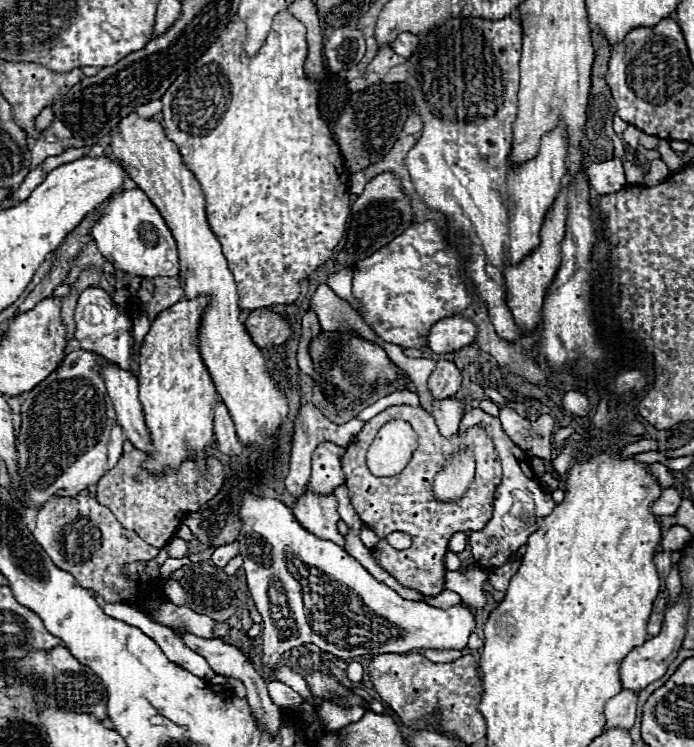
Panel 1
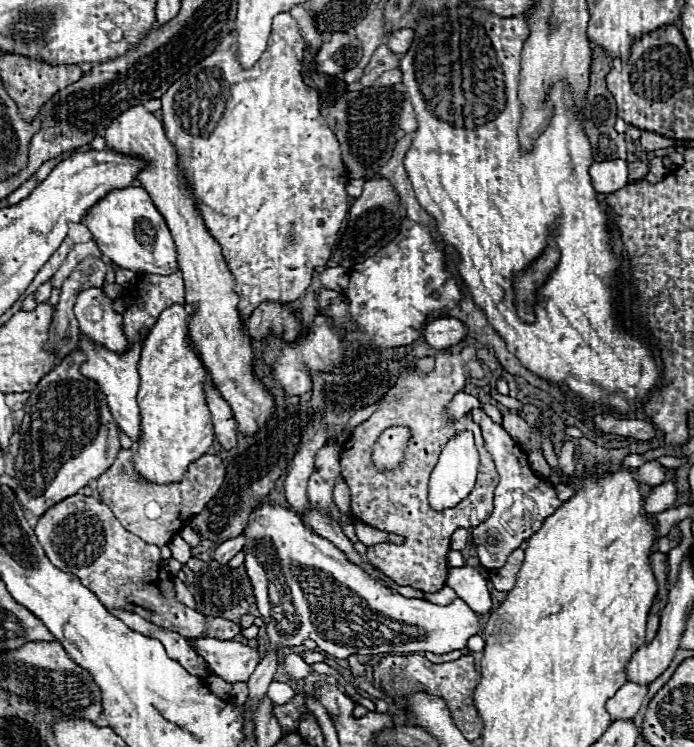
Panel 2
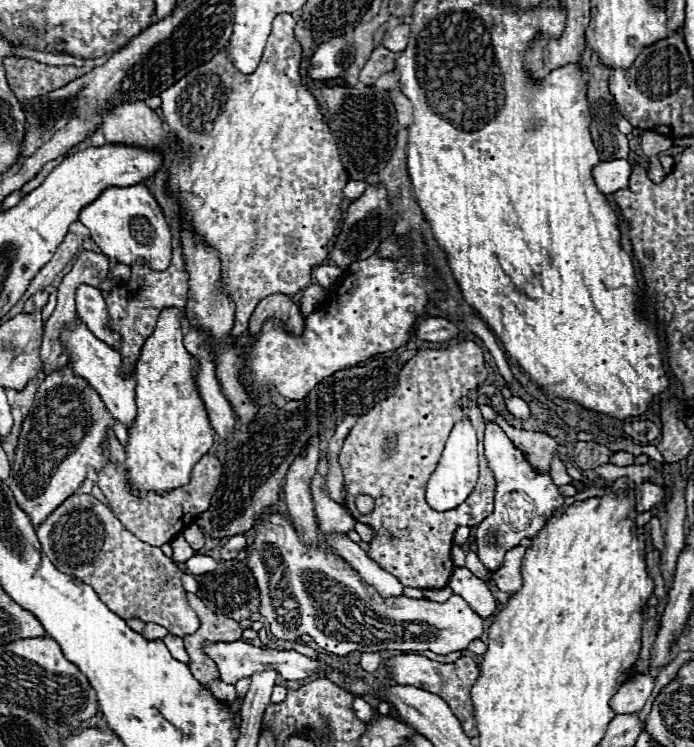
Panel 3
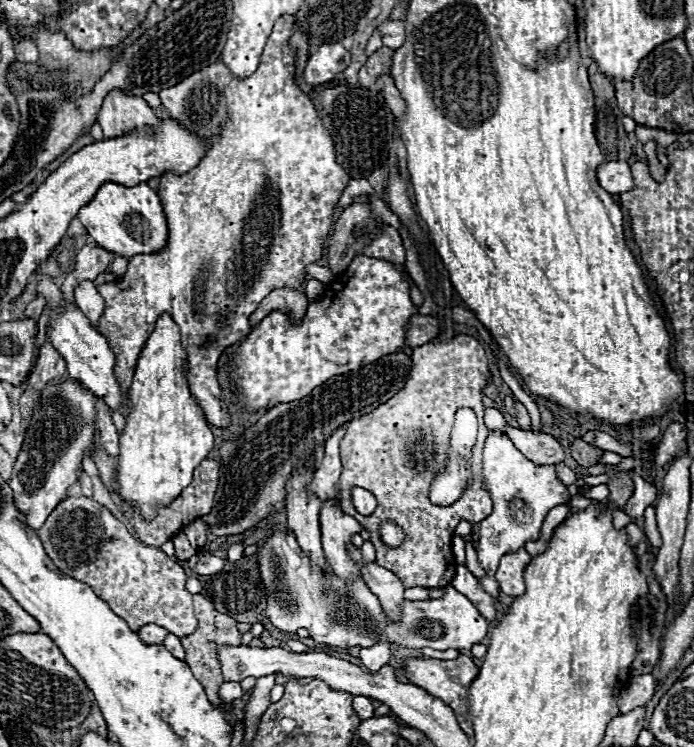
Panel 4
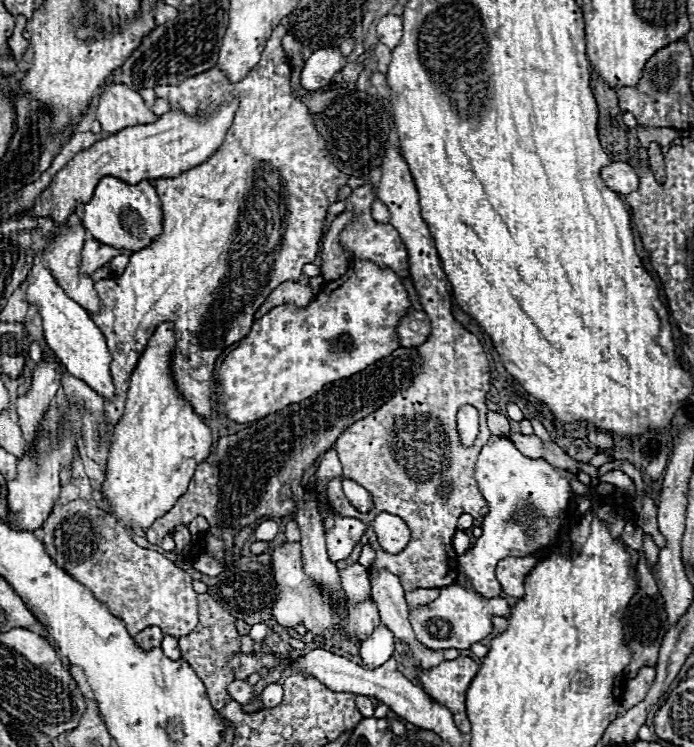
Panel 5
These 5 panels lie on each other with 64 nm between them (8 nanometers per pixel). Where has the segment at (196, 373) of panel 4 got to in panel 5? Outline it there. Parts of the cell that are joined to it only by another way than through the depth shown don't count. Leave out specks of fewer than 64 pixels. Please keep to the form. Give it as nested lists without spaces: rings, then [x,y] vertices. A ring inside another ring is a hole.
[[[288,18],[274,28],[254,72],[236,84],[232,84],[228,76],[214,66],[198,76],[192,76],[190,80],[184,80],[180,86],[154,88],[156,96],[166,98],[172,110],[182,110],[186,114],[202,112],[208,116],[216,112],[220,102],[230,100],[238,100],[238,110],[222,146],[206,162],[176,178],[158,178],[156,192],[164,212],[162,236],[148,248],[130,254],[130,262],[122,276],[94,284],[102,300],[102,308],[92,320],[98,328],[102,328],[114,358],[112,378],[116,384],[116,400],[104,400],[104,412],[112,426],[116,426],[124,414],[126,392],[138,358],[142,356],[156,326],[164,320],[174,322],[176,328],[172,374],[178,390],[200,416],[218,418],[220,412],[216,410],[218,402],[214,386],[214,364],[218,356],[224,348],[248,336],[252,316],[262,306],[266,296],[286,280],[300,282],[302,266],[314,262],[320,252],[328,208],[338,200],[338,192],[348,184],[348,176],[332,164],[326,140],[322,140],[314,126],[314,114],[290,86],[292,66],[282,48],[282,38],[288,34],[286,24]]]

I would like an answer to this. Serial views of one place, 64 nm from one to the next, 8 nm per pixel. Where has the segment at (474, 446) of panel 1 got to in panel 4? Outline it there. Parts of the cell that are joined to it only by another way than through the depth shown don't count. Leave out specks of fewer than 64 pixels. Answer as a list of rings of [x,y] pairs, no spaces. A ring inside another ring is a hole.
[[[464,334],[440,336],[434,342],[414,348],[412,368],[406,374],[404,388],[370,414],[352,420],[348,424],[346,436],[340,442],[344,470],[338,480],[338,504],[370,532],[370,542],[376,548],[376,564],[394,572],[406,588],[448,586],[456,574],[456,562],[452,554],[452,536],[456,526],[462,520],[478,524],[492,512],[492,500],[486,492],[482,476],[482,448],[488,436],[488,428],[482,420],[482,388],[486,386],[486,380],[488,362],[484,346],[476,338]],[[460,408],[472,408],[480,426],[480,438],[472,458],[476,480],[470,488],[466,488],[462,500],[442,508],[428,500],[428,490],[434,476],[446,464],[450,430],[454,424],[454,414]],[[354,486],[364,488],[376,496],[378,508],[370,516],[362,516],[354,510],[350,496]],[[386,520],[404,528],[404,542],[398,548],[388,548],[380,540],[380,522]]]

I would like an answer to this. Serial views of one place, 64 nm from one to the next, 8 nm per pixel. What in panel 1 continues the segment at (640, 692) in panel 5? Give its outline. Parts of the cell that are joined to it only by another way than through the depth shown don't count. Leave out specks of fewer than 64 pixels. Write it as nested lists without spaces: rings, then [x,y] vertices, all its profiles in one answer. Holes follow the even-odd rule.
[[[622,690],[614,698],[606,702],[606,730],[610,728],[626,728],[630,730],[636,720],[636,704],[638,704],[638,694],[630,690]]]

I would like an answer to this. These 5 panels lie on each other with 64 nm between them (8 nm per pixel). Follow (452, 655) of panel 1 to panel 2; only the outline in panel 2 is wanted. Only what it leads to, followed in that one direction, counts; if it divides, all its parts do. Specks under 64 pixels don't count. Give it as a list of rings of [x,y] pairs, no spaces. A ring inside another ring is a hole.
[[[454,650],[454,652],[448,652],[448,654],[432,654],[432,652],[426,652],[424,654],[430,662],[434,664],[444,664],[444,662],[452,662],[452,660],[458,660],[462,656],[460,650]]]

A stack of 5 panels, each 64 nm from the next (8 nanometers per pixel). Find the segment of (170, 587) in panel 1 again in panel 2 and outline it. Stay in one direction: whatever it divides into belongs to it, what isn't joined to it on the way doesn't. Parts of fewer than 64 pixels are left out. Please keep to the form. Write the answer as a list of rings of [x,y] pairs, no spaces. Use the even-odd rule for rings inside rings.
[[[180,578],[174,580],[174,592],[176,592],[176,598],[178,598],[182,604],[186,604],[186,606],[190,606],[190,608],[196,606],[196,604],[194,604],[194,596],[188,592],[188,588],[184,586],[184,582],[182,582]]]

